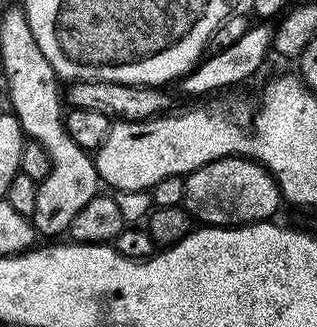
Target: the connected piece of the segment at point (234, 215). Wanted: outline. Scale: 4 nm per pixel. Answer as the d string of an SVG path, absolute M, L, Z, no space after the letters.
M229 157L210 161L184 176L182 207L197 224L209 227L245 227L247 223L267 223L282 207L280 186L255 159Z

